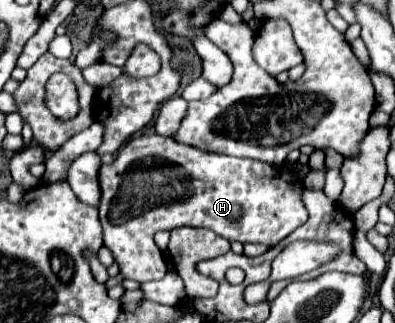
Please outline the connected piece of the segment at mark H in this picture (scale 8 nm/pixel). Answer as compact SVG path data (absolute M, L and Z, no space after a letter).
M158 133L132 137L124 147L120 147L110 165L100 167L98 183L98 211L104 229L104 247L112 251L114 261L120 267L120 275L136 283L162 279L166 275L166 259L162 251L154 246L154 233L160 229L192 225L212 229L228 241L264 243L266 247L274 247L306 221L306 209L302 203L304 185L294 169L182 147L182 143Z

